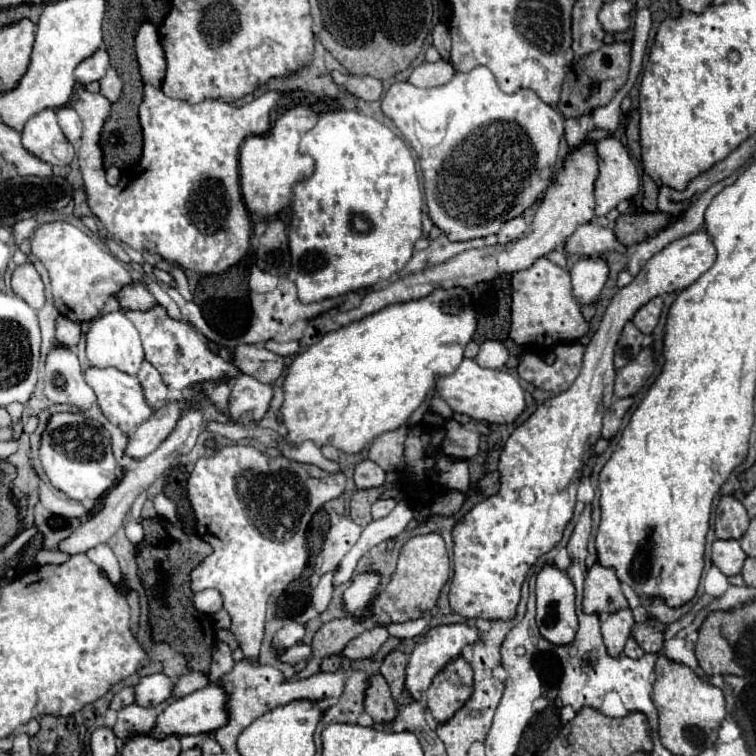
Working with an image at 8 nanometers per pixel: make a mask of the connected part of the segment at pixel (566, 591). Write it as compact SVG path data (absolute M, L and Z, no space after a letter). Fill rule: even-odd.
M554 565L544 567L536 577L536 607L536 625L540 629L540 635L554 645L570 645L578 629L578 619L574 611L574 585L568 575Z

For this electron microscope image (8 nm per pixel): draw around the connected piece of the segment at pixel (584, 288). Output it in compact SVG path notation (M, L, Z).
M584 257L572 265L572 293L580 305L594 303L608 279L608 261L602 257Z

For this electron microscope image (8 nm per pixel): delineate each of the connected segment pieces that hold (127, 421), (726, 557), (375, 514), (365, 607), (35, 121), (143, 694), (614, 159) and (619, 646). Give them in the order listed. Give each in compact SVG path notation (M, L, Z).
M90 367L86 371L86 383L94 389L94 393L98 395L98 405L102 409L102 413L106 415L106 419L120 427L124 433L130 433L136 425L140 425L142 421L146 421L152 413L152 409L146 405L144 395L142 395L142 387L138 383L136 377L126 375L118 369L98 369L98 367Z
M716 539L712 545L712 563L724 573L724 575L738 575L742 571L746 553L742 551L740 543L736 539Z
M378 499L374 505L372 505L372 519L382 519L382 517L386 517L392 509L396 507L396 501L392 501L392 499Z
M362 571L352 577L350 587L344 591L342 601L344 601L344 611L358 619L370 619L374 601L378 597L378 587L382 583L382 575L378 571Z
M44 109L30 117L20 135L24 149L52 167L70 165L76 155L74 147L64 137L52 109Z
M156 673L156 675L146 675L140 679L140 683L134 687L136 691L136 703L138 705L160 705L172 697L172 685L166 675Z
M606 137L596 143L600 155L600 173L596 179L596 215L602 217L620 201L632 199L640 191L640 173L616 137Z
M622 609L614 615L602 617L602 637L604 637L604 645L606 645L610 657L622 655L624 645L630 639L632 625L634 625L634 619L632 619L630 609Z

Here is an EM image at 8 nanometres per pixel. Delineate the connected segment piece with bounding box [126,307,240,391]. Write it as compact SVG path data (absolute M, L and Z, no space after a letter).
M154 307L146 313L126 313L126 317L136 325L140 339L144 343L146 361L158 369L162 375L162 381L168 389L184 389L196 381L216 381L216 379L228 379L240 375L240 371L228 363L226 359L210 353L204 343L204 335L196 329L192 329L188 323L174 321L168 317L164 307Z

